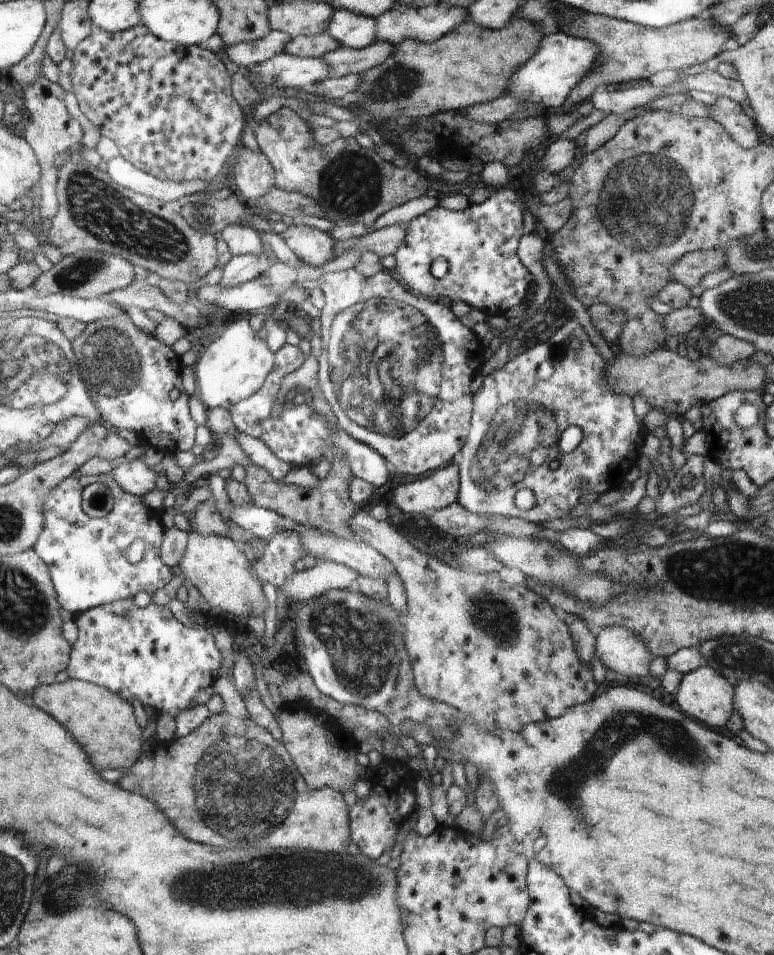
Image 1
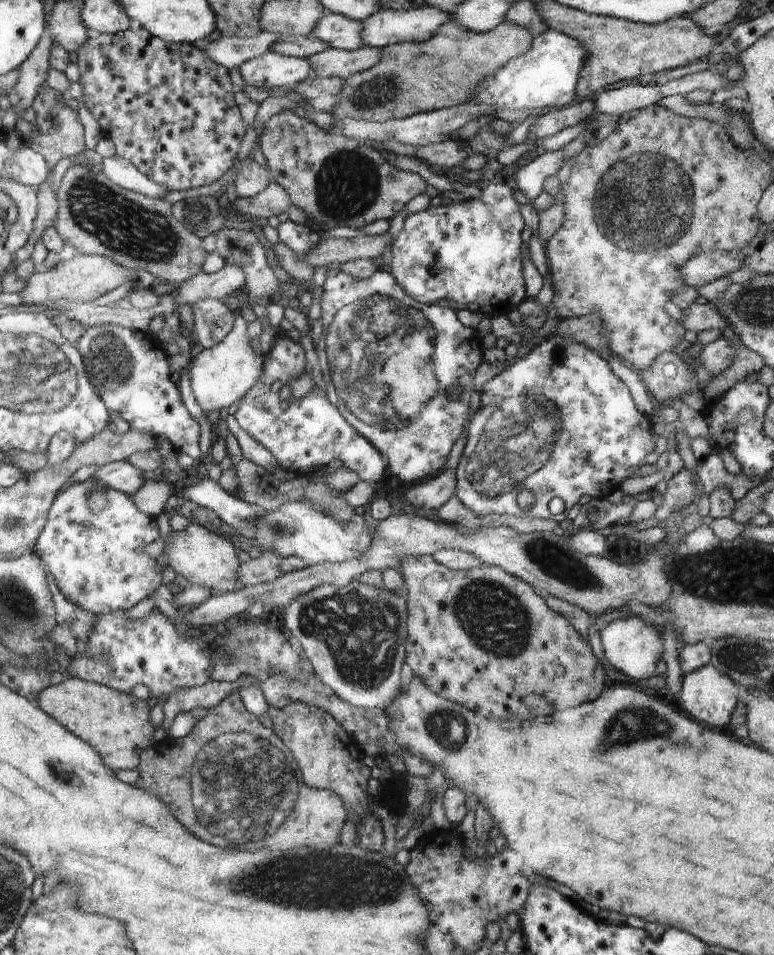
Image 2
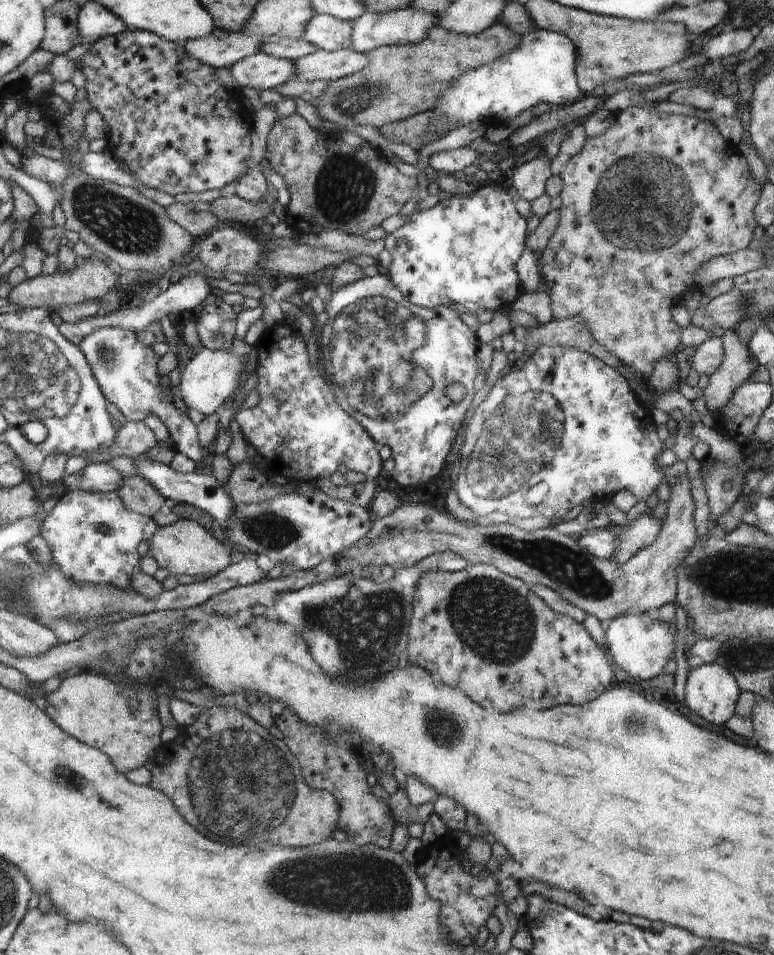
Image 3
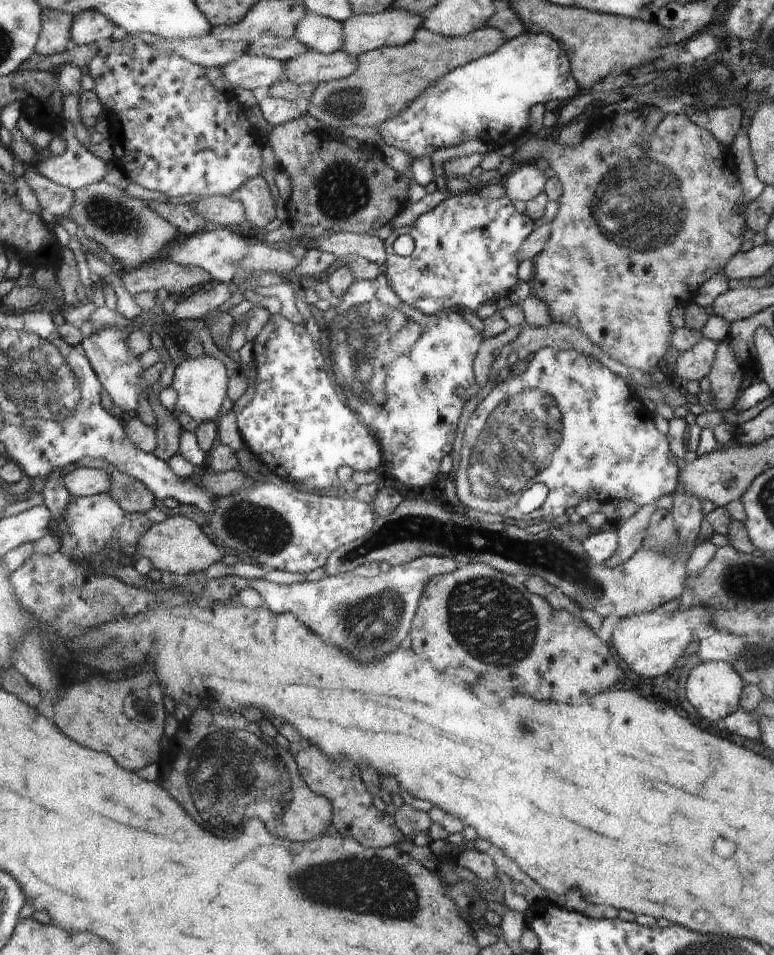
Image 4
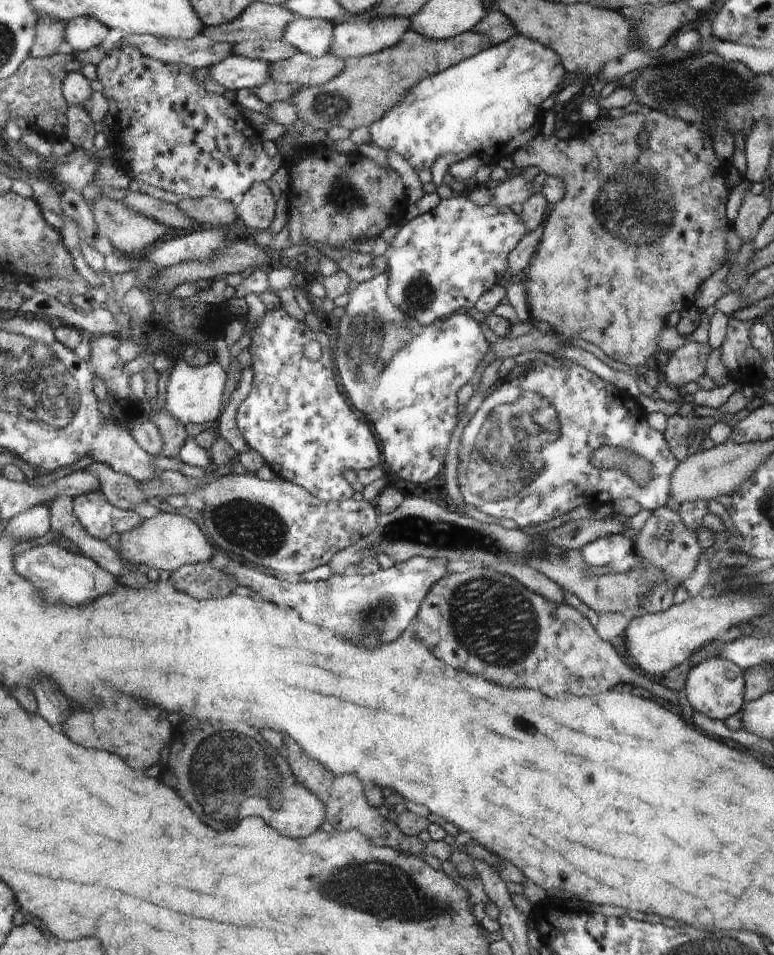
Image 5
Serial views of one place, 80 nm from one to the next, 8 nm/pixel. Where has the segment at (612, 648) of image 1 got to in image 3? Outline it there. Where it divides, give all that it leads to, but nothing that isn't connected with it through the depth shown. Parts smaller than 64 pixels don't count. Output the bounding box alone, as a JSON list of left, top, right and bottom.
[605,612,676,678]

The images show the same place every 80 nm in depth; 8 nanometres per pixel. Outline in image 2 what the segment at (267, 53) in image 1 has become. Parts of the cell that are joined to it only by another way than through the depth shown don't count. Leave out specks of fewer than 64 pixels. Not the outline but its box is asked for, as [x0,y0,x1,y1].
[205,30,279,70]

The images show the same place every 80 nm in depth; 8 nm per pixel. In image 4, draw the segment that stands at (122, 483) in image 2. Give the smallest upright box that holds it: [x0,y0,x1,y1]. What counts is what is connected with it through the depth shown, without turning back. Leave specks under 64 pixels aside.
[63,467,111,497]

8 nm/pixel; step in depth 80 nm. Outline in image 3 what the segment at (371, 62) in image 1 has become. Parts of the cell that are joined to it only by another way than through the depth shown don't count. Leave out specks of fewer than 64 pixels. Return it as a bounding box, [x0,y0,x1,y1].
[296,49,369,81]

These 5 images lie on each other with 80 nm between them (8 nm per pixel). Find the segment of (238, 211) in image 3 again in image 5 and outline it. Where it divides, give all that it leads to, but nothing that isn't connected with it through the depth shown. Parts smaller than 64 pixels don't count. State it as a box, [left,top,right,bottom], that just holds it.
[176,197,237,229]

